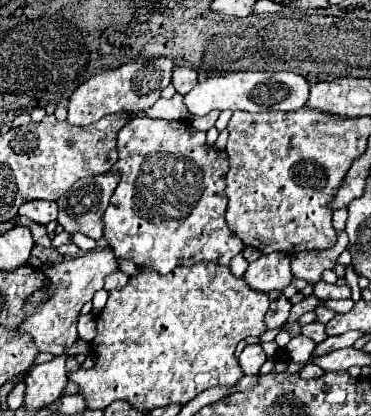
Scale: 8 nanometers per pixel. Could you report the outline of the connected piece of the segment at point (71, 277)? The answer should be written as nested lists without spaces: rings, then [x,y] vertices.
[[[111,249],[89,251],[81,257],[55,263],[53,269],[45,271],[45,275],[49,277],[49,289],[47,289],[51,293],[49,301],[37,305],[37,297],[39,297],[39,293],[37,293],[31,299],[31,303],[27,305],[27,319],[19,327],[19,331],[27,331],[33,337],[39,351],[61,355],[79,337],[77,335],[77,317],[79,317],[81,307],[93,299],[93,295],[103,287],[105,275],[109,275],[109,271],[113,271],[113,269],[117,269],[117,259]]]

